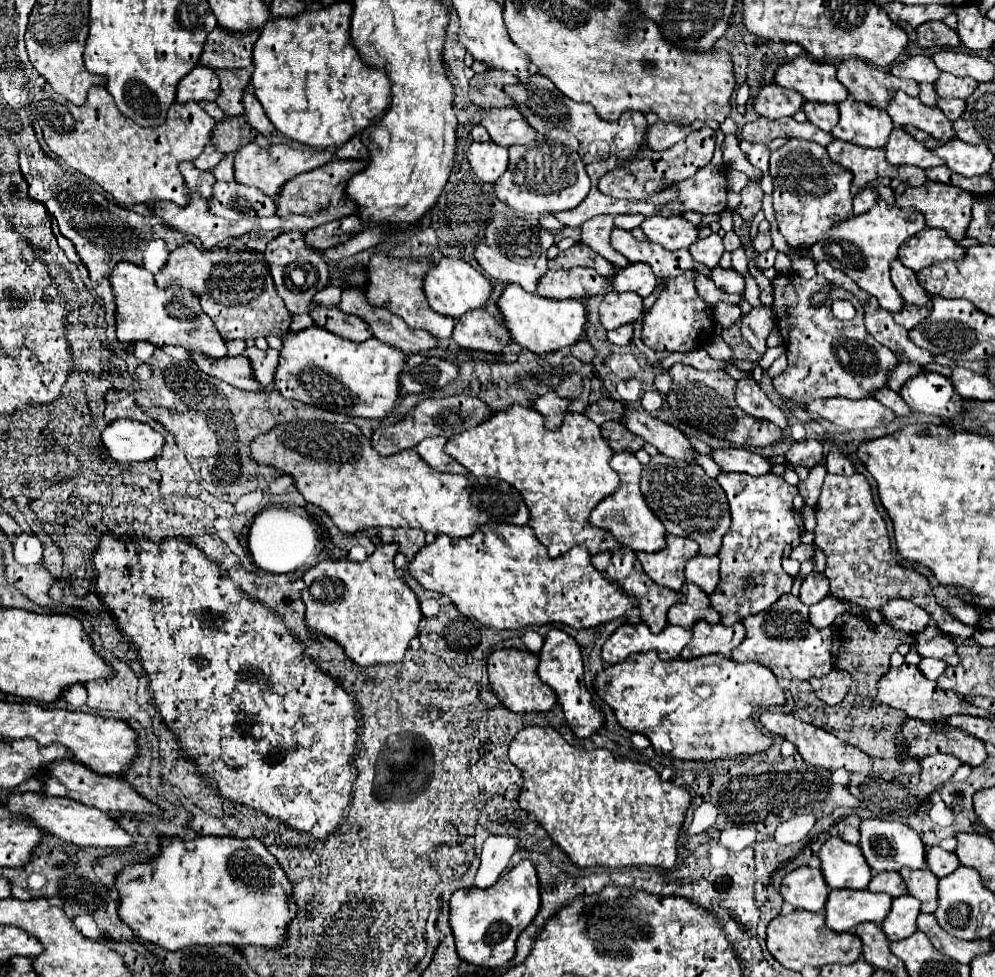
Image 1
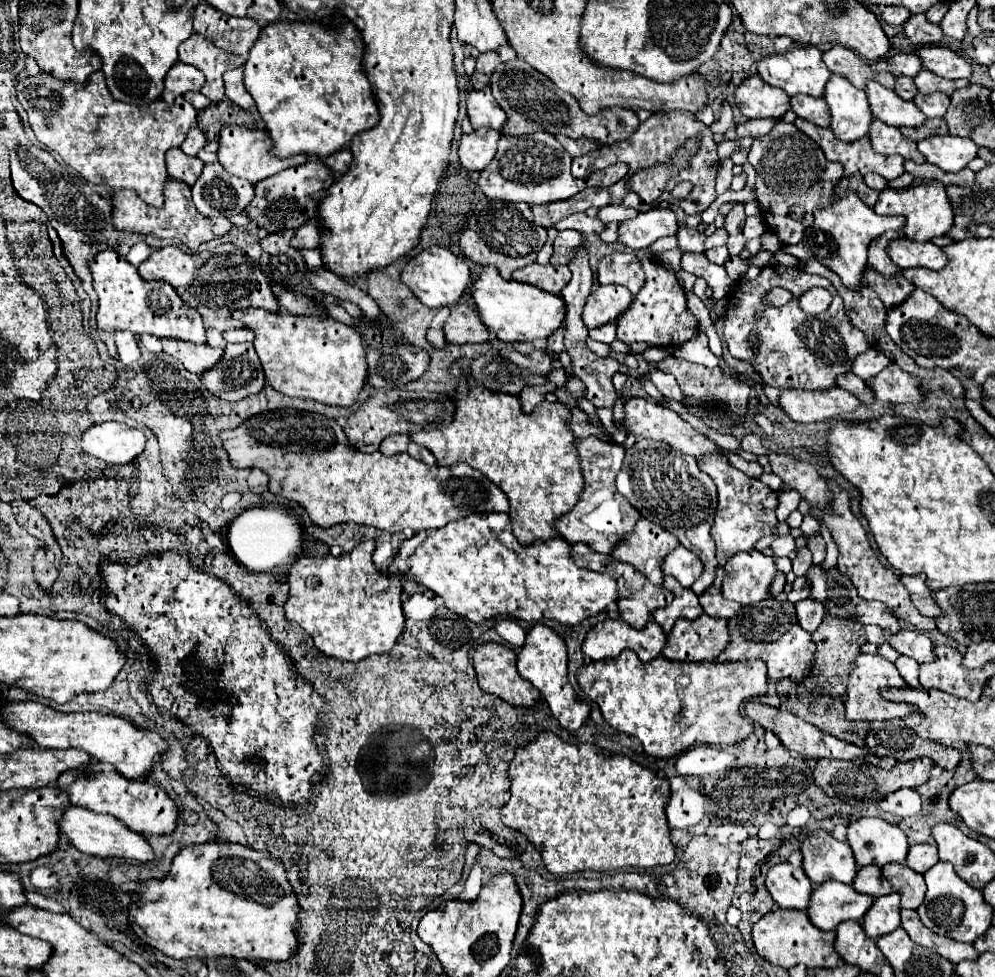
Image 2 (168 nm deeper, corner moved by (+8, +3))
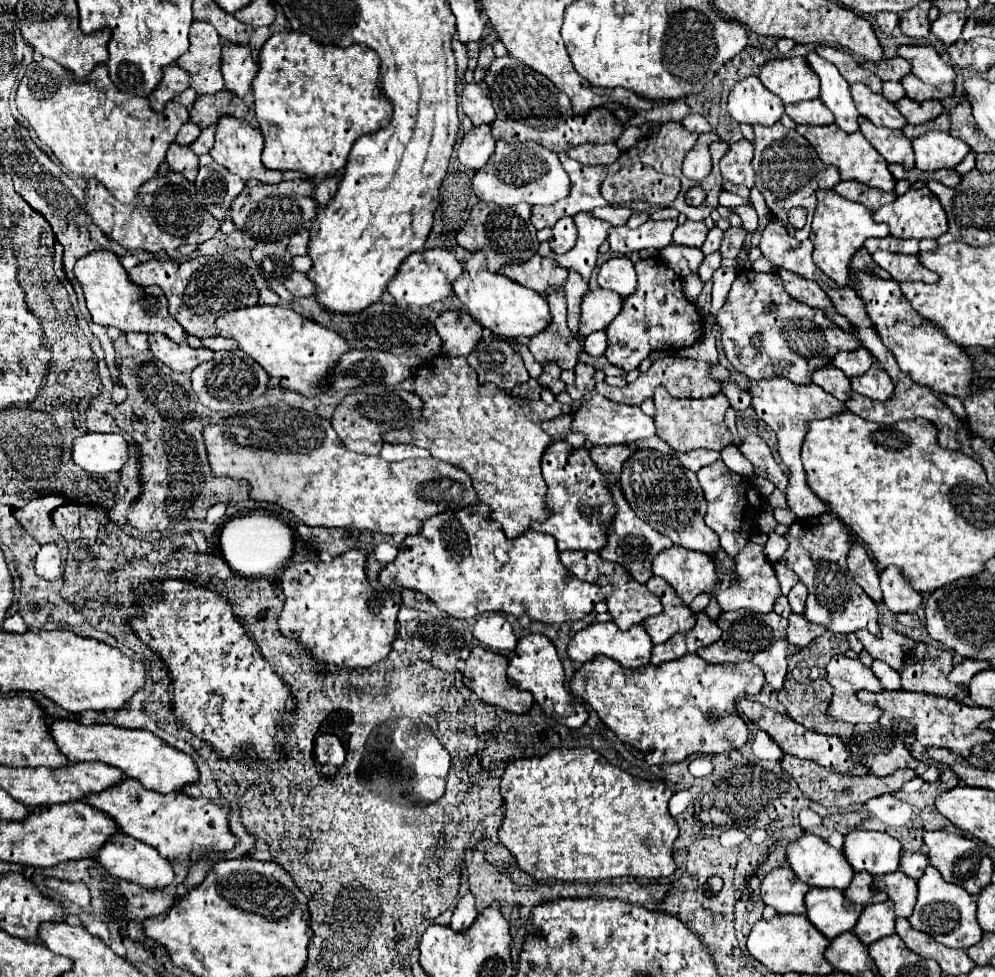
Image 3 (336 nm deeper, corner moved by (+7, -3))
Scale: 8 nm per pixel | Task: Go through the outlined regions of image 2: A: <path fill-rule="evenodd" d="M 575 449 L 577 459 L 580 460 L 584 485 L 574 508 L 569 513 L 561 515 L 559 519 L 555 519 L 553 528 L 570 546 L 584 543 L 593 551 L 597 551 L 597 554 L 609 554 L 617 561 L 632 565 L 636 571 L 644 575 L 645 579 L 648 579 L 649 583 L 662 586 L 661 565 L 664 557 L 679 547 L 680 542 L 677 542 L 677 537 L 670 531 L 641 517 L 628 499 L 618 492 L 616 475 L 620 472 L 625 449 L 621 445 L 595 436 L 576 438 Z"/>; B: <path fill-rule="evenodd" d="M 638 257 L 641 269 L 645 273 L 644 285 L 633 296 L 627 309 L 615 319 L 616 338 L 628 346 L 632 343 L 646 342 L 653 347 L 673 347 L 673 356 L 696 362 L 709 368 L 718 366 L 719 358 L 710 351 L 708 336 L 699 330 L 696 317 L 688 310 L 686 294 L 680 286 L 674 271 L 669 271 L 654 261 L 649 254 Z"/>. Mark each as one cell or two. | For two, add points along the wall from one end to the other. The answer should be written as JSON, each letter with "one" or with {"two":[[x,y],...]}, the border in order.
{"A":{"two":[[640,517],[635,521],[632,529],[609,551],[609,554]]},"B":{"two":[[699,332],[689,340],[673,347]]}}

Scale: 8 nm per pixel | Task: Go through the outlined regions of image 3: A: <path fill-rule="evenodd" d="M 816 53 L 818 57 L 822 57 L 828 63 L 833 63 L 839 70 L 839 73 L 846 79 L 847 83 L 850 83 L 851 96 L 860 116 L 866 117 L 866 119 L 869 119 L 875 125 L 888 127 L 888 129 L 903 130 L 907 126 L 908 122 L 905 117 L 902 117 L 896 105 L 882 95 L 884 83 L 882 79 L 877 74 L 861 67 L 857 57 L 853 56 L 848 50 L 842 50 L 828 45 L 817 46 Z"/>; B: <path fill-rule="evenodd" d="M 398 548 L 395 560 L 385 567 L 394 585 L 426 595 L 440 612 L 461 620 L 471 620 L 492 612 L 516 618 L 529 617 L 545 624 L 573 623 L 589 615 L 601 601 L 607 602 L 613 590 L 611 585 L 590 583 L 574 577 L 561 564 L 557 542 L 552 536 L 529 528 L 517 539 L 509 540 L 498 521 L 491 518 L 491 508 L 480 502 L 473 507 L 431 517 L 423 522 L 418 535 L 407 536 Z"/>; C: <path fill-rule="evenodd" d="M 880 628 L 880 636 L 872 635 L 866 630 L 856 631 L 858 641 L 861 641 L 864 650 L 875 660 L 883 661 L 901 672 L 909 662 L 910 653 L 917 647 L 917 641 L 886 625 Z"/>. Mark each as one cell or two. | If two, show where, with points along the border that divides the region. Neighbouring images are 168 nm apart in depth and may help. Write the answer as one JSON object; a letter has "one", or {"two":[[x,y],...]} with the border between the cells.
{"A":{"two":[[850,84],[852,82],[862,82],[875,92],[881,93]]},"B":"one","C":"one"}

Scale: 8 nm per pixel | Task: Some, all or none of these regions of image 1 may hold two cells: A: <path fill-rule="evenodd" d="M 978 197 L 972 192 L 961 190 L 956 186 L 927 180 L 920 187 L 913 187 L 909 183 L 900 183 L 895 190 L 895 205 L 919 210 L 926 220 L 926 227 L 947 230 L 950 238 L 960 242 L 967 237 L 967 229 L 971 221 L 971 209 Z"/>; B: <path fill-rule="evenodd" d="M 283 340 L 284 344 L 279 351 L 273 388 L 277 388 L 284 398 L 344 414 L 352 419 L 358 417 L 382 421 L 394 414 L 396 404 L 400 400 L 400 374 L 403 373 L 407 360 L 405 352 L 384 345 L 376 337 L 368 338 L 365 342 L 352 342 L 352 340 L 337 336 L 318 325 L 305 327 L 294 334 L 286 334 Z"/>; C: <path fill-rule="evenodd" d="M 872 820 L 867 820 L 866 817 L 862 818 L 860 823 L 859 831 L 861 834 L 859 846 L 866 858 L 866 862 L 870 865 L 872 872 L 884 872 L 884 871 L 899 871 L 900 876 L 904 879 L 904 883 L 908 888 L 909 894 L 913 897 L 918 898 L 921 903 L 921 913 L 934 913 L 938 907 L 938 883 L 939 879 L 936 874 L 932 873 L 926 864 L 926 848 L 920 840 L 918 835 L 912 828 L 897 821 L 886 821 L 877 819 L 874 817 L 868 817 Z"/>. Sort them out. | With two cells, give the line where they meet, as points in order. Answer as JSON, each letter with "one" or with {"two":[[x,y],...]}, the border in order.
{"A":"one","B":"one","C":{"two":[[926,867],[913,869],[903,866],[898,870]]}}

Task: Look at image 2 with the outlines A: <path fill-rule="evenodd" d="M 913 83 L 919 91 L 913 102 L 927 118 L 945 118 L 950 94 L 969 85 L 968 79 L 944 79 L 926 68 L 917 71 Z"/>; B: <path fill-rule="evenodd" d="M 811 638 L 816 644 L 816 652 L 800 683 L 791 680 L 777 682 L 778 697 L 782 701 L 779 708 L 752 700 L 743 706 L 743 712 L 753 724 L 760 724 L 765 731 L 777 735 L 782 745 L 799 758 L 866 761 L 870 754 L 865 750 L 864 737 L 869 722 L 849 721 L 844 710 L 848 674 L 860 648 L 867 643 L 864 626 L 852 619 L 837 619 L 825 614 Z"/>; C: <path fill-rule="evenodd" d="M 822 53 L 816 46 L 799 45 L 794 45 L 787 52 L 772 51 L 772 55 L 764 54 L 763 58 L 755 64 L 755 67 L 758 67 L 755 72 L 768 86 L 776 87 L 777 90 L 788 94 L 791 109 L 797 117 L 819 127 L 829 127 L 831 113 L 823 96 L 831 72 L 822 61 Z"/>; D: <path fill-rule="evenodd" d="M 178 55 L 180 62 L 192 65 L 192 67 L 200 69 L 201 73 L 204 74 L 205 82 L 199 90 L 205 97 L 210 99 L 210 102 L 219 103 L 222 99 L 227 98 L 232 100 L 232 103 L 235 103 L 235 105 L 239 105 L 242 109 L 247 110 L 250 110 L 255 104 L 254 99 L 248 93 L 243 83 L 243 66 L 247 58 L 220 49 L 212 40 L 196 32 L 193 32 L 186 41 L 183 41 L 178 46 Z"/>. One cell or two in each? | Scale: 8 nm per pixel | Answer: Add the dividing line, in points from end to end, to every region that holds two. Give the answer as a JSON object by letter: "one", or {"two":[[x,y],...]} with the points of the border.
{"A":{"two":[[919,92],[941,91],[948,96]]},"B":{"two":[[779,708],[792,712],[841,740],[852,742],[864,748]]},"C":{"two":[[790,97],[793,94],[802,93],[822,98]]},"D":{"two":[[242,68],[228,69],[222,75],[225,97]]}}

